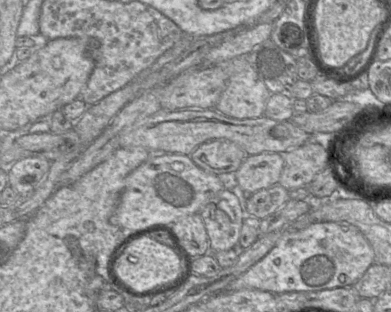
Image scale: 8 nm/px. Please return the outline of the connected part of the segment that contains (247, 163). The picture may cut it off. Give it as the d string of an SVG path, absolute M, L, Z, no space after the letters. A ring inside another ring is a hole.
M281 153L247 156L235 172L240 193L251 195L261 189L279 184L283 166Z

